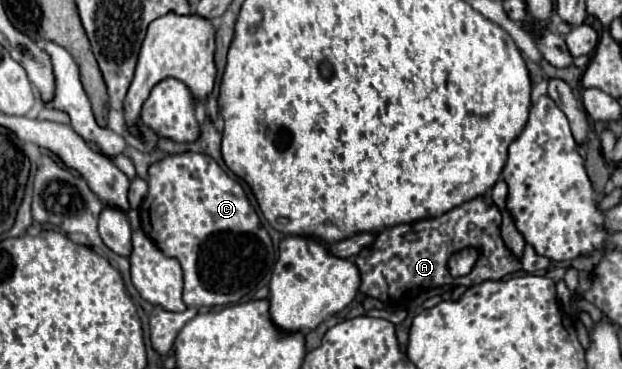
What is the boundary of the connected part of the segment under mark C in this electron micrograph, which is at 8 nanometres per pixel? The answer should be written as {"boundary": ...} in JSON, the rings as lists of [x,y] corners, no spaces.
{"boundary":[[[197,152],[165,156],[151,164],[147,184],[147,196],[139,206],[141,228],[147,230],[147,236],[165,256],[179,260],[183,268],[183,302],[187,306],[229,306],[253,294],[261,280],[273,270],[275,250],[243,188],[229,178],[211,156]]]}

